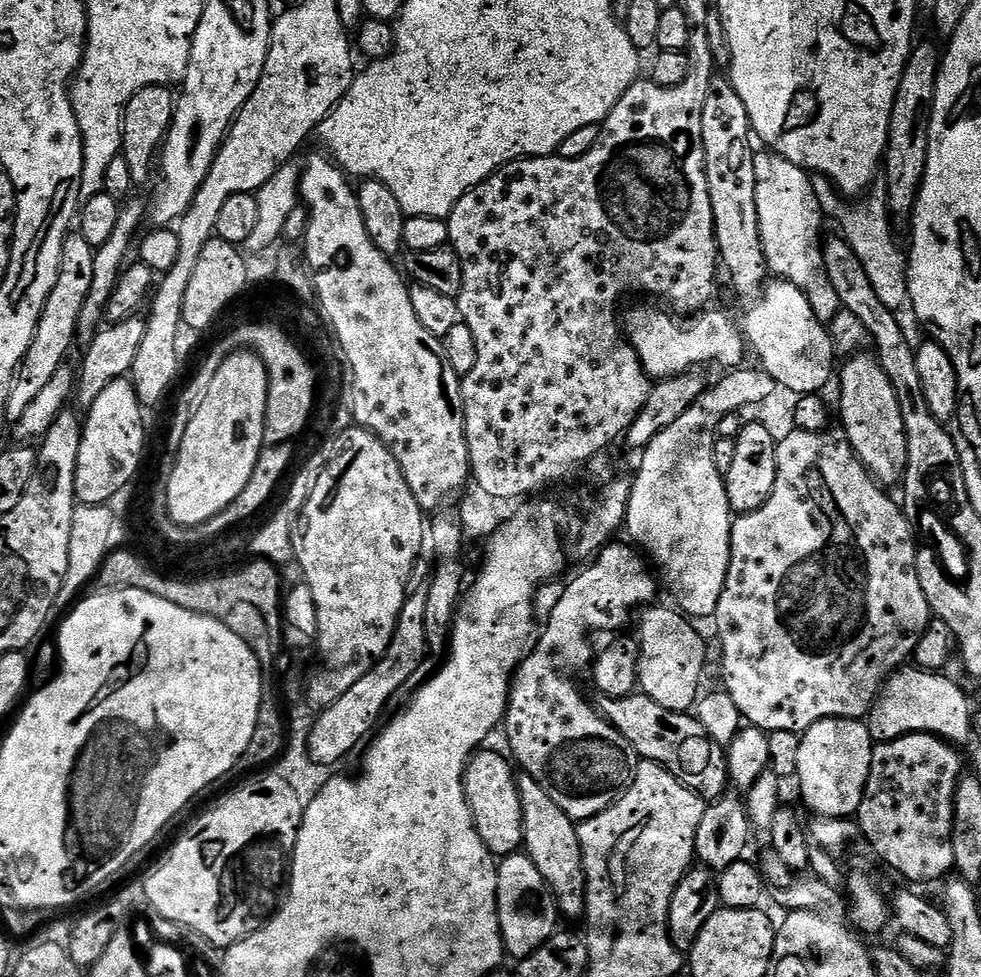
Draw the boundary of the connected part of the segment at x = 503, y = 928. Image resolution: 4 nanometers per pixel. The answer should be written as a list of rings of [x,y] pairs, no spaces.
[[[509,854],[499,861],[496,869],[496,913],[504,951],[509,957],[528,956],[557,931],[556,899],[542,874],[538,874],[538,866],[534,866],[527,854]]]

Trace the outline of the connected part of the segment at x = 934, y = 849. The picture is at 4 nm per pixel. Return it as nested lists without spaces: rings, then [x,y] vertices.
[[[927,732],[907,735],[877,743],[872,749],[870,778],[860,803],[858,823],[868,844],[897,872],[908,880],[943,881],[954,868],[952,849],[952,799],[956,782],[962,775],[960,756],[951,743]]]

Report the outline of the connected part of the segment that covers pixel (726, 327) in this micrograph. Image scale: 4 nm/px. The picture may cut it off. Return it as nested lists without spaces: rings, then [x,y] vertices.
[[[632,308],[628,317],[622,320],[626,339],[638,354],[649,377],[678,376],[700,366],[696,364],[712,364],[723,356],[728,360],[735,358],[736,328],[728,321],[726,313],[704,310],[691,318],[680,319],[671,311],[660,308]]]

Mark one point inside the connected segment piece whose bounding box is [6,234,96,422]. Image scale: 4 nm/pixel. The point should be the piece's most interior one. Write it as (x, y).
(56, 330)

